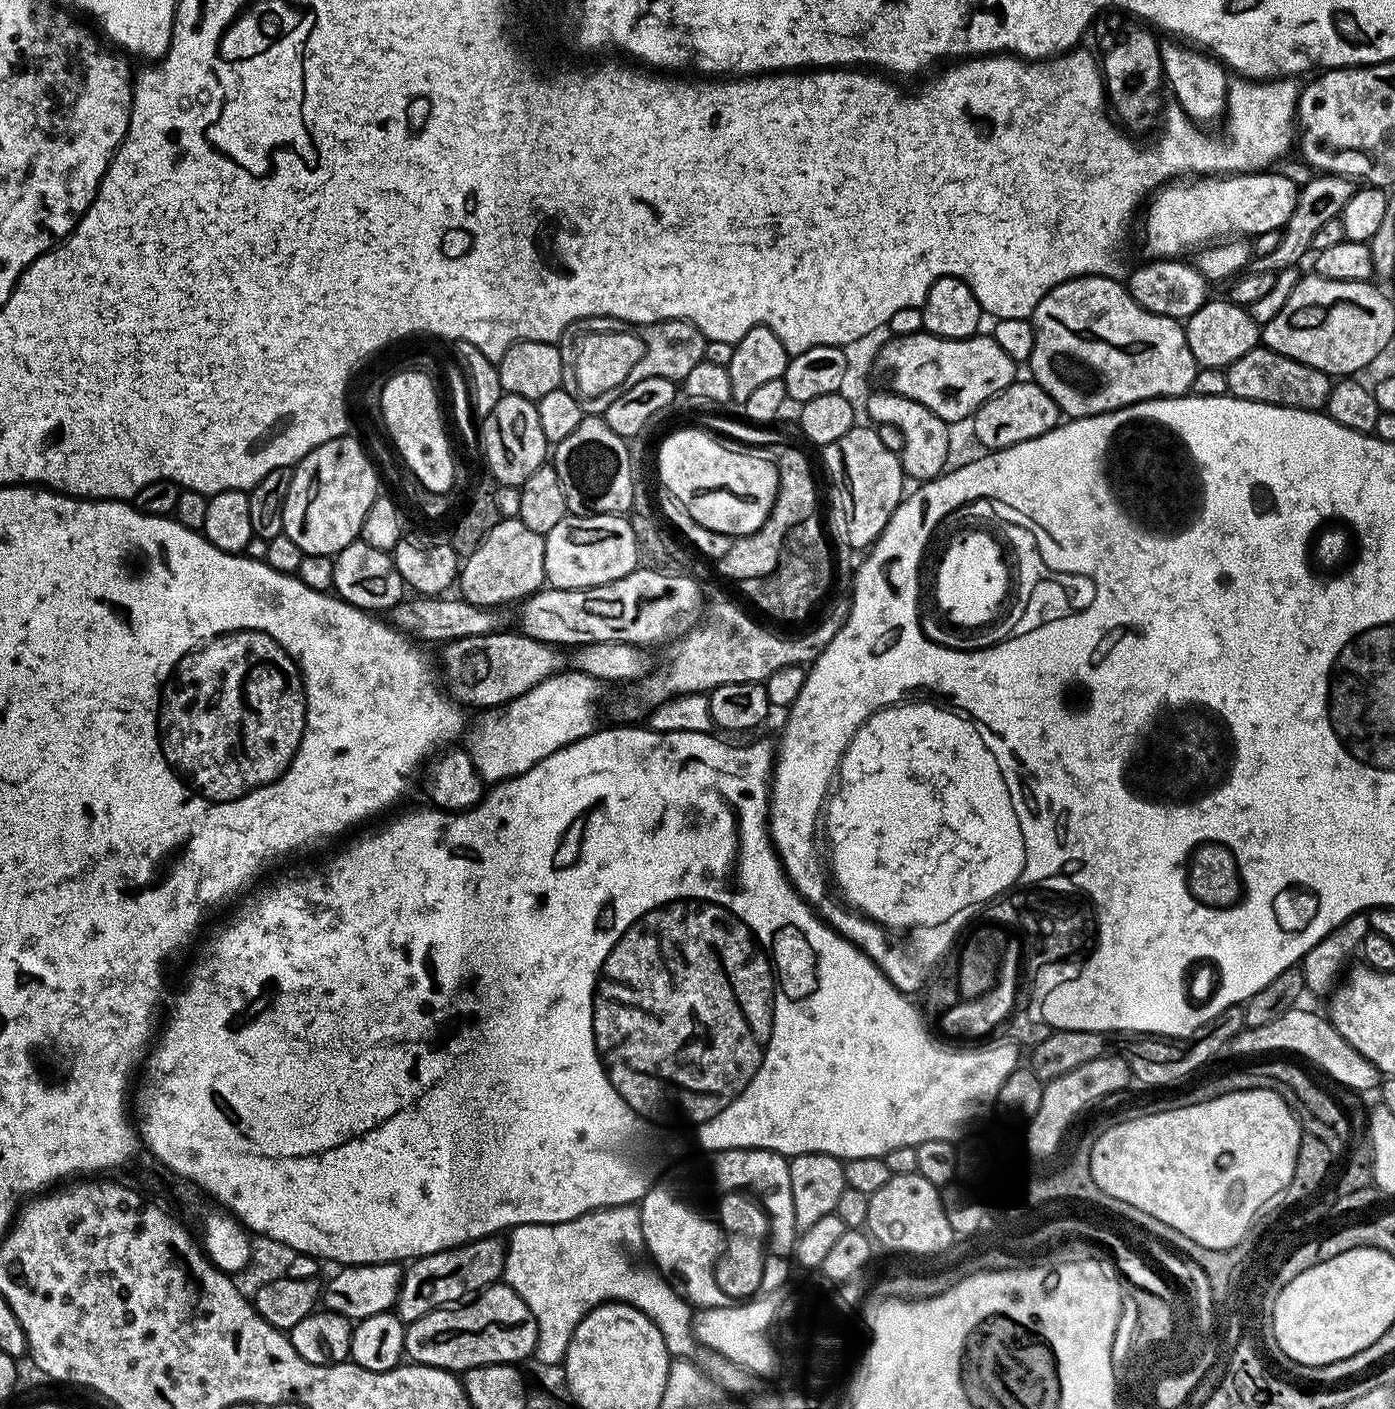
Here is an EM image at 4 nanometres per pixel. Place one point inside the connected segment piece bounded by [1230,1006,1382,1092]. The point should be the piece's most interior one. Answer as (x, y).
(1306, 1034)

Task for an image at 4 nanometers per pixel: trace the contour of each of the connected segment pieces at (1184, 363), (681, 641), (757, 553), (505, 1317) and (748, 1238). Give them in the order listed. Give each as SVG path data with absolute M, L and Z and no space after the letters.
M1079 276L1077 280L1067 280L1054 290L1050 290L1038 302L1036 309L1032 311L1030 317L1033 326L1036 327L1036 337L1034 338L1034 354L1030 361L1032 367L1031 379L1039 384L1050 398L1060 407L1061 413L1068 418L1079 418L1082 416L1097 416L1103 412L1113 412L1119 408L1125 408L1131 404L1137 404L1143 400L1155 400L1165 396L1183 396L1191 389L1194 378L1198 371L1198 365L1194 354L1190 354L1190 346L1186 342L1184 325L1174 318L1166 318L1162 314L1150 314L1139 302L1128 293L1127 287L1123 283L1119 284L1119 279L1110 276Z
M720 600L717 604L709 603L702 619L696 627L671 641L667 649L668 668L653 670L639 681L632 700L636 704L645 704L648 710L666 703L673 697L692 693L709 693L718 686L726 686L730 682L766 681L774 670L782 670L786 666L811 665L813 660L834 642L834 634L842 630L848 617L849 601L836 600L824 612L824 617L809 632L801 636L775 636L767 632L756 620L751 620L742 609L728 600Z
M788 444L778 445L773 452L770 452L770 456L778 474L778 490L766 522L762 522L762 526L758 526L758 530L750 534L735 537L730 550L726 550L726 554L722 554L722 558L714 564L714 568L733 582L746 578L762 578L774 571L780 561L780 555L784 552L784 544L788 540L790 530L794 530L798 522L806 522L806 518L815 516L818 512L816 480L812 477L811 462L798 449L791 448Z
M503 1282L491 1284L475 1298L459 1306L445 1306L428 1312L404 1329L404 1351L409 1361L431 1368L447 1368L463 1374L469 1368L487 1364L519 1365L536 1351L538 1326L530 1306Z
M739 1192L723 1193L718 1204L718 1218L724 1230L724 1252L720 1258L715 1259L712 1271L715 1274L715 1281L732 1302L742 1302L759 1293L762 1274L764 1273L765 1258L768 1255L768 1243L771 1235L771 1228L768 1222L767 1213L763 1205L756 1201L751 1195Z

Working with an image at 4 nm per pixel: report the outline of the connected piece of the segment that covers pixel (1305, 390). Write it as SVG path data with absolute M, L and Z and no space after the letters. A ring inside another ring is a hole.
M1257 346L1250 354L1242 354L1238 362L1227 368L1228 390L1240 400L1256 400L1260 404L1279 404L1282 408L1320 410L1328 403L1333 377L1322 370L1314 370L1302 362L1277 356L1269 348Z

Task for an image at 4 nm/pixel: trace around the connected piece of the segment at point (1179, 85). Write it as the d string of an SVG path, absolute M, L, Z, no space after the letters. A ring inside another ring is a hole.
M1174 38L1160 40L1159 58L1163 66L1165 83L1169 90L1171 88L1175 103L1190 119L1200 126L1212 126L1208 124L1219 119L1221 121L1225 117L1230 78L1221 61Z

